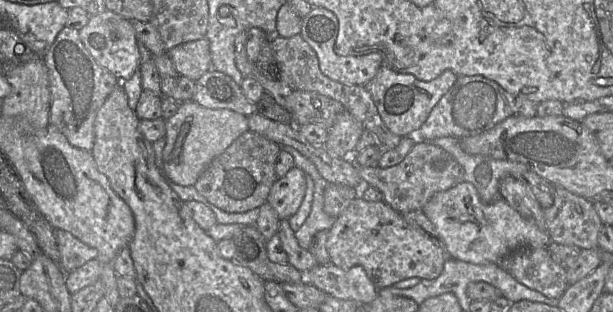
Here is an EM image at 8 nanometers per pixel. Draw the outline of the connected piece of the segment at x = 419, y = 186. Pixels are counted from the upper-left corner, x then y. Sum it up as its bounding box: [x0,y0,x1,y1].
[358,139,465,213]

